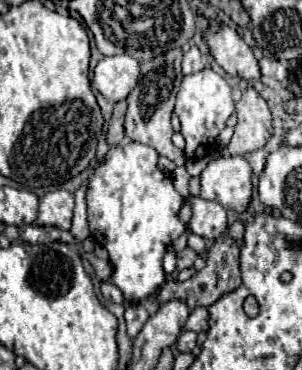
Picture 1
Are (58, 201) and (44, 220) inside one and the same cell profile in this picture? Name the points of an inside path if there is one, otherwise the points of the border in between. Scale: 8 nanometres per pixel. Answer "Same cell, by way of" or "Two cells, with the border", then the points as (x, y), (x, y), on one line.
Same cell, by way of (46, 207)

